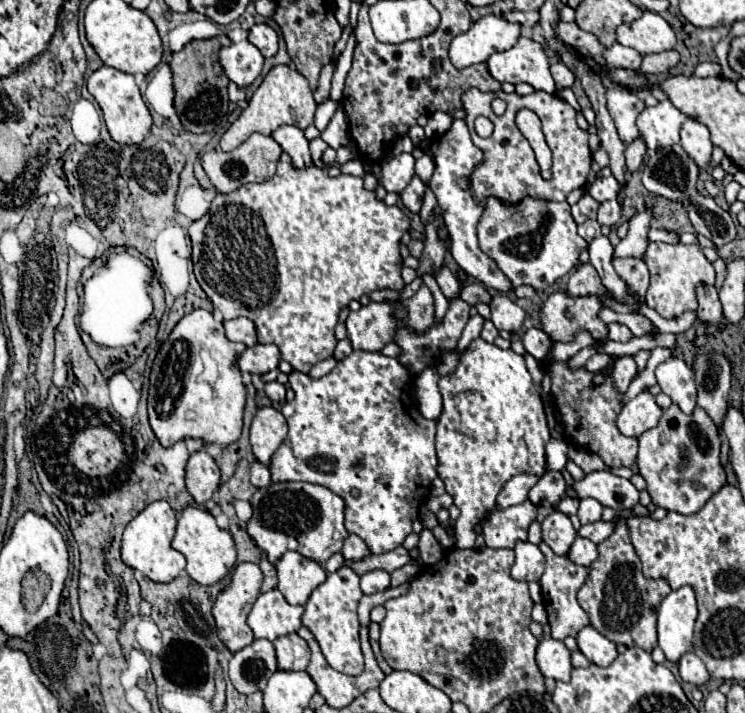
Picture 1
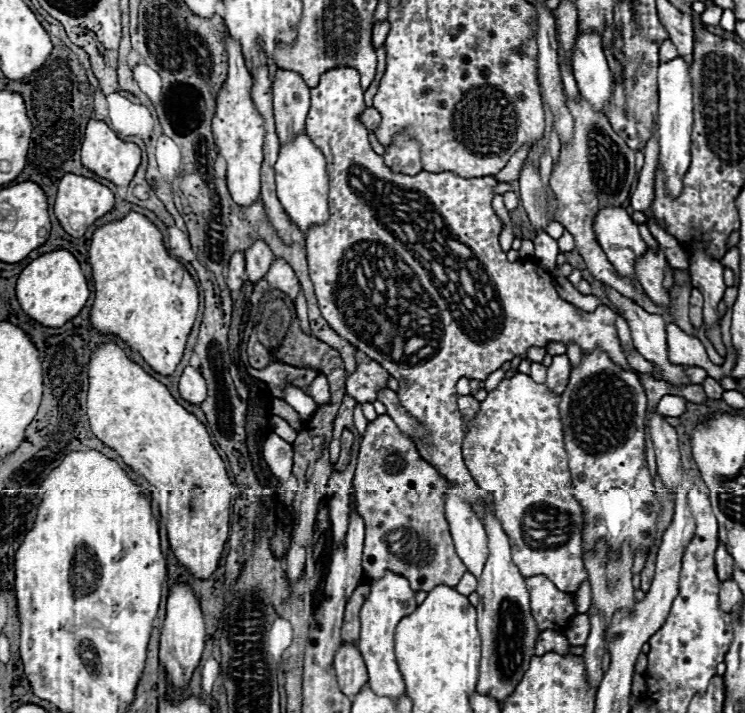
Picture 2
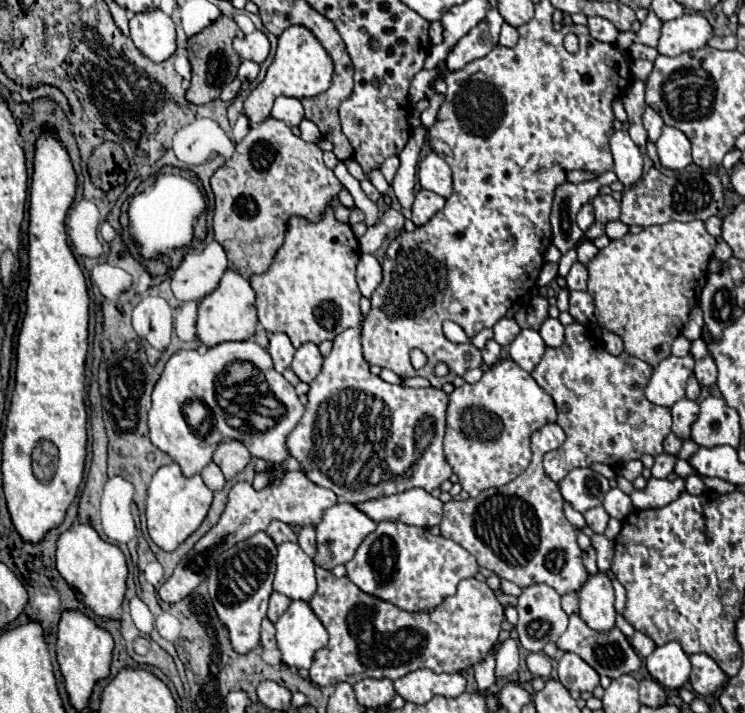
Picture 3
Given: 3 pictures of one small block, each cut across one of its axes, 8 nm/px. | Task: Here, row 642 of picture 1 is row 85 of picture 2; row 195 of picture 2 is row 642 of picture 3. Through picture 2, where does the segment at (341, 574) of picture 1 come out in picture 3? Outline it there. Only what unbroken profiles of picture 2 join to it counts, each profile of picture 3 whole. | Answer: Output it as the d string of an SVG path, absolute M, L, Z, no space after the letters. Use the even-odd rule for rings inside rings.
M316 568L318 590L310 600L310 608L330 634L326 648L314 654L310 682L330 686L336 682L356 684L362 678L396 680L418 668L434 672L460 672L476 666L500 634L504 608L486 582L466 578L458 584L458 592L446 598L430 614L408 614L392 604L364 594L348 578L336 578L332 572Z

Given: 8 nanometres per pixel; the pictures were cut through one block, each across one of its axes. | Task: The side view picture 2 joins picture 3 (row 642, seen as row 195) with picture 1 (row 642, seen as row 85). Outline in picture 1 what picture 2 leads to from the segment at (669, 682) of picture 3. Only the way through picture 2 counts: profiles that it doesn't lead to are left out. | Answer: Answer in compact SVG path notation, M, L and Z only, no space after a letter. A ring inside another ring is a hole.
M692 586L672 590L658 608L658 646L670 662L678 662L692 646L692 630L698 616Z

